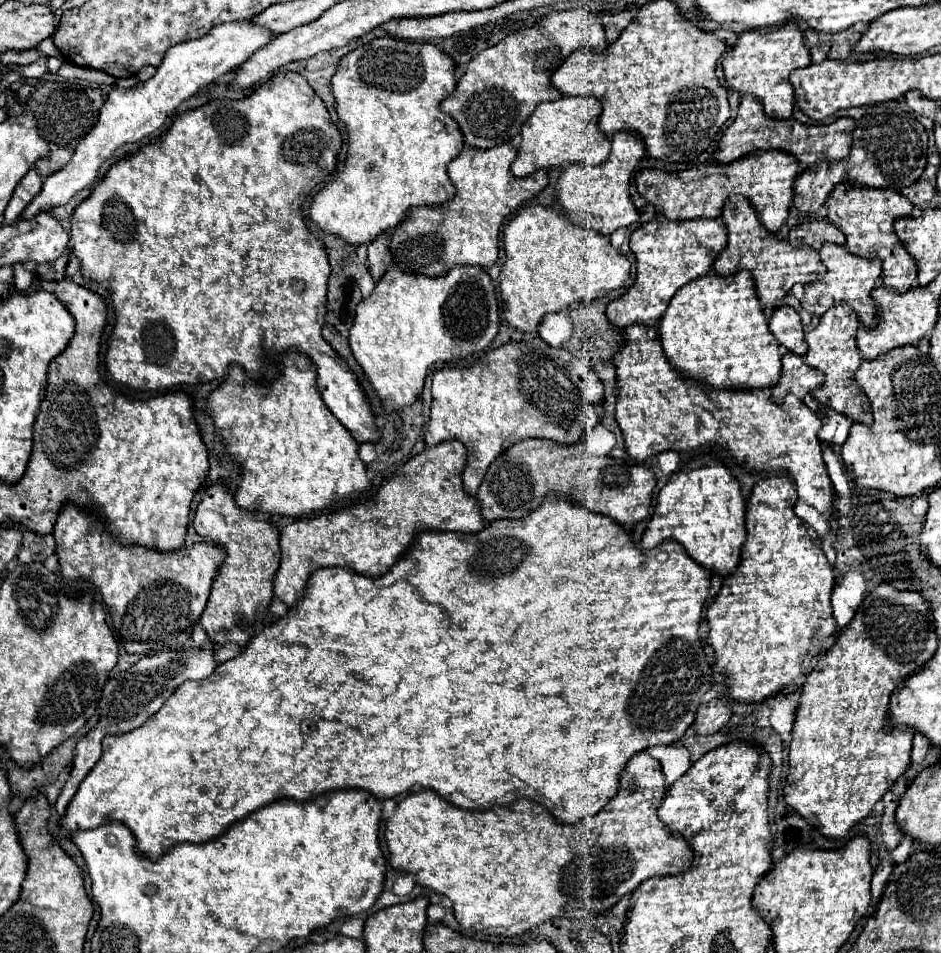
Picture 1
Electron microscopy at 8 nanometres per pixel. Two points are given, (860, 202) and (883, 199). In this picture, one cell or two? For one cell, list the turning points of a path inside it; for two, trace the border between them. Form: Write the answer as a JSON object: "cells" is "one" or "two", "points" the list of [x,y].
{"cells":"one","points":[[880,202]]}

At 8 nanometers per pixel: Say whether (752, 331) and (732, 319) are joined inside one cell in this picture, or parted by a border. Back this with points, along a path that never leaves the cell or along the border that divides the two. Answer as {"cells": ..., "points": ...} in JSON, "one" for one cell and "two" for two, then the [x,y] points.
{"cells":"one","points":[[742,324]]}

